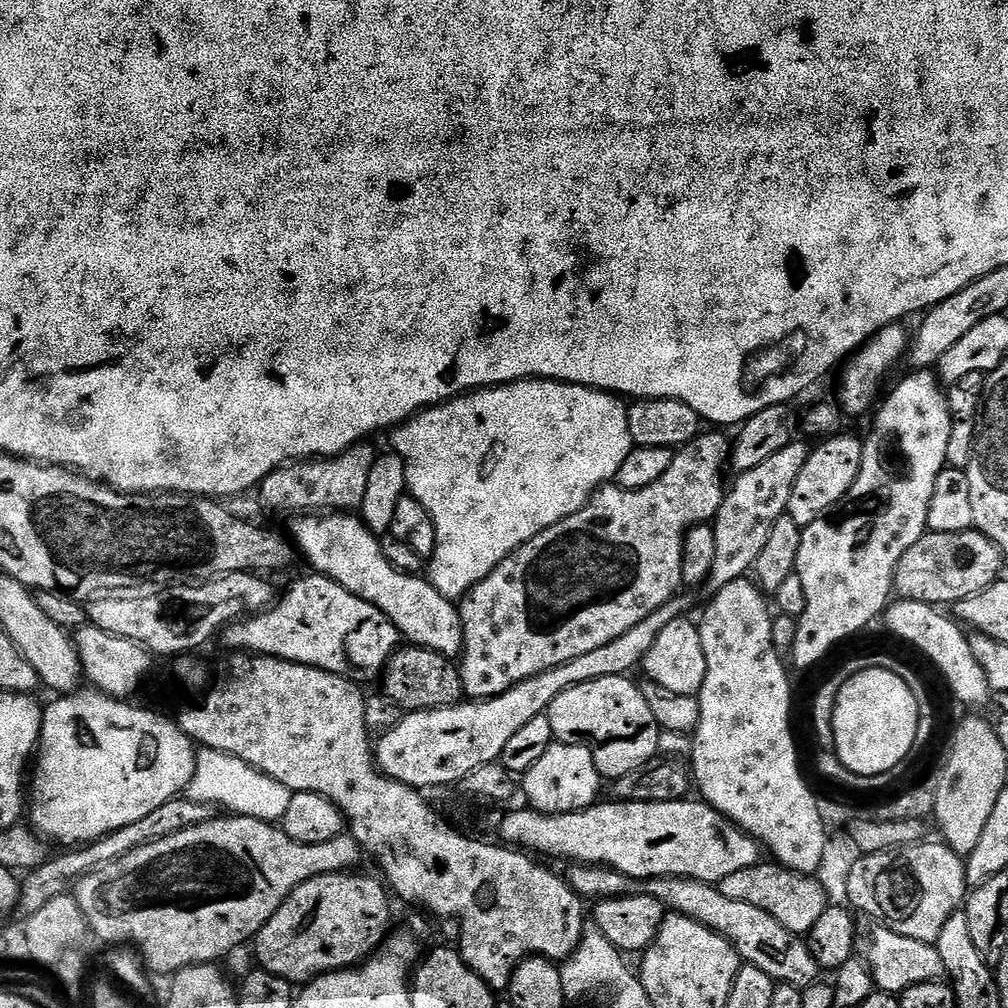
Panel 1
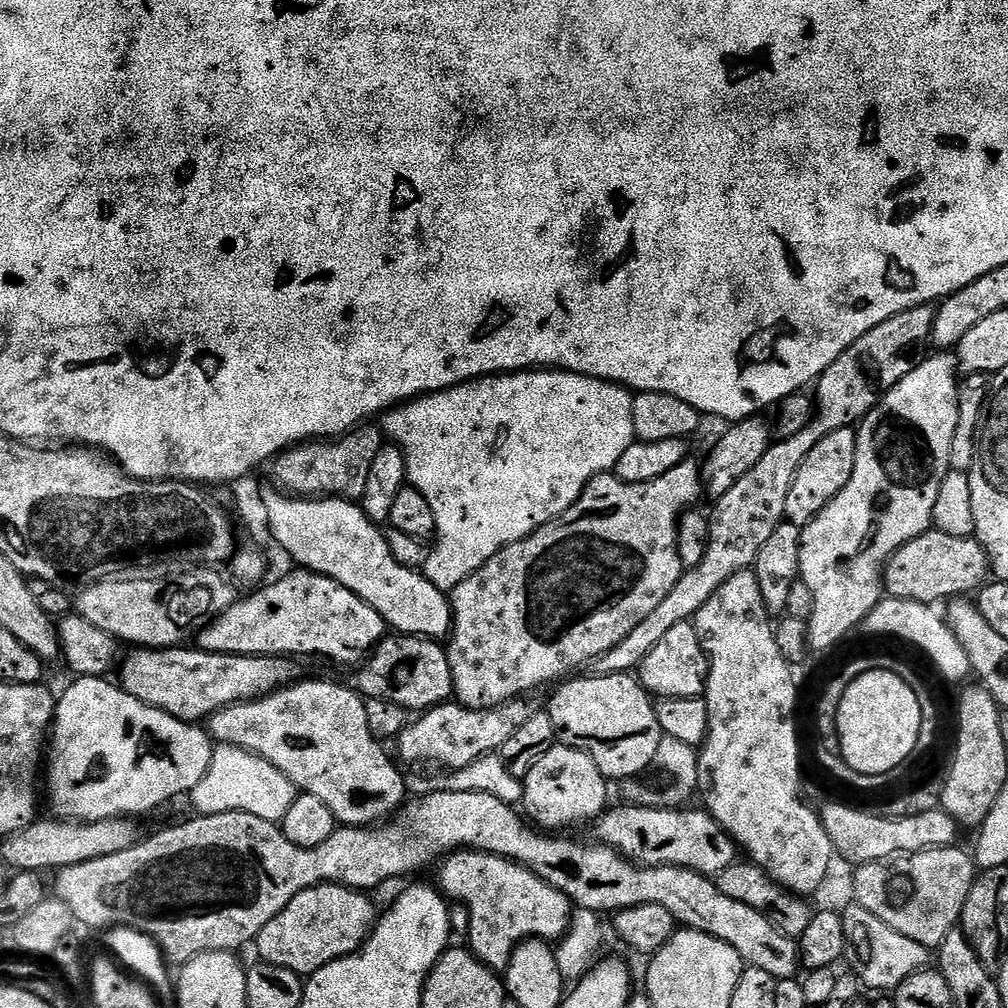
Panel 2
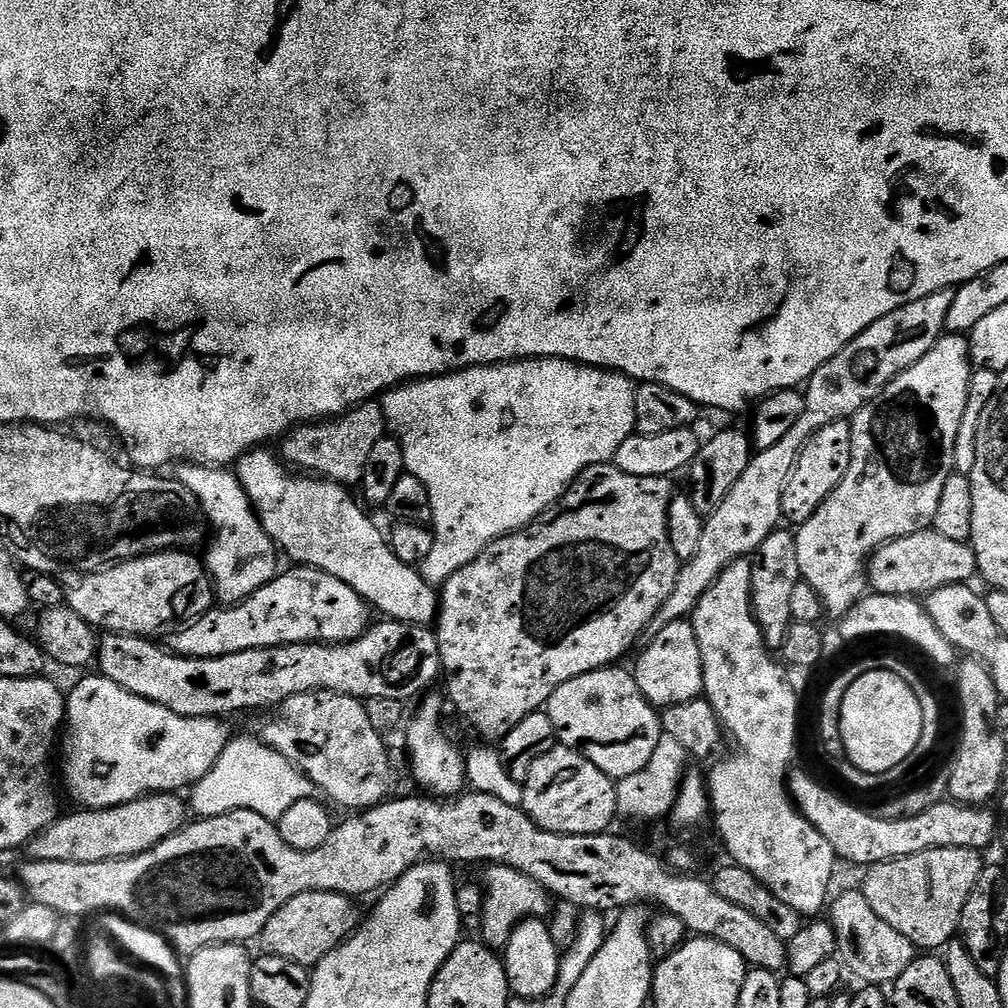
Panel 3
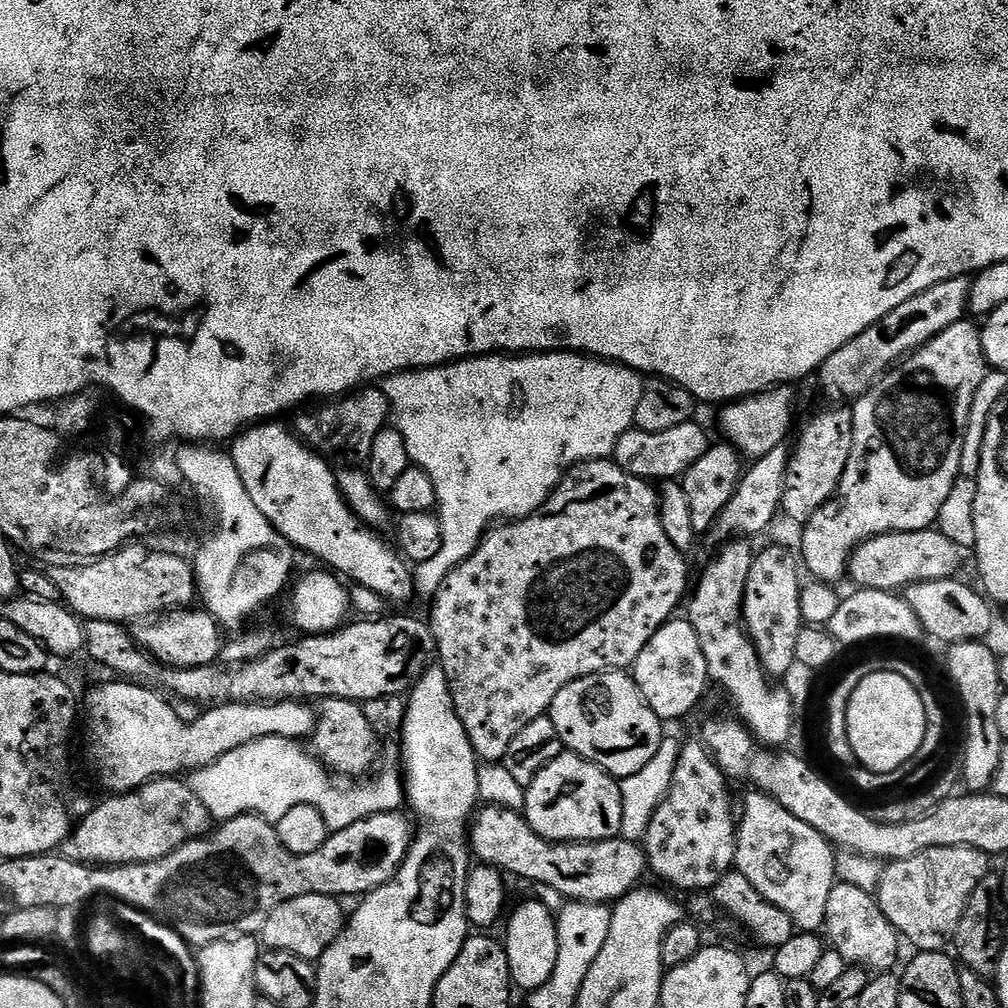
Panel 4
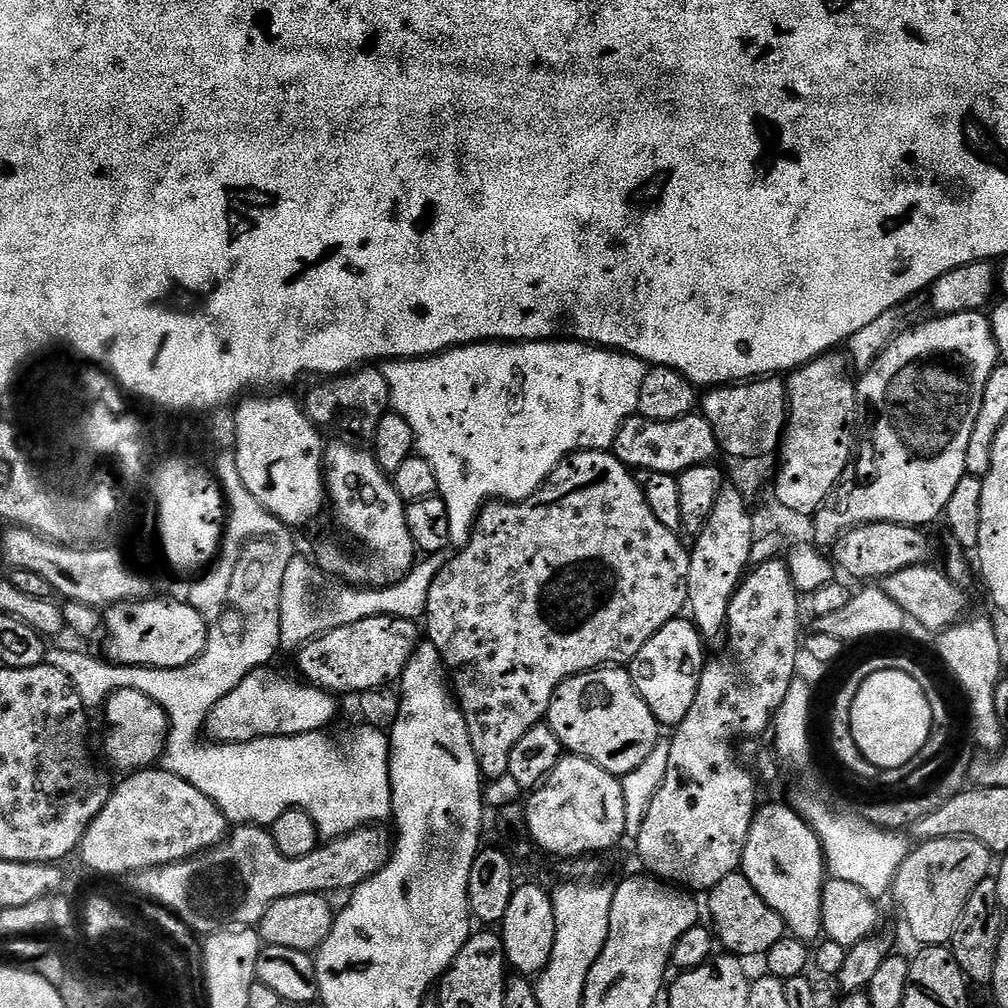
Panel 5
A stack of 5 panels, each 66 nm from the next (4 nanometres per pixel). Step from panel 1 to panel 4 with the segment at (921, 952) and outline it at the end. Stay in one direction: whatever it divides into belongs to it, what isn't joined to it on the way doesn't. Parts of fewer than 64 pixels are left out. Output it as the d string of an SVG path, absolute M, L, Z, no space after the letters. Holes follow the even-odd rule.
M841 882L836 883L836 885L830 890L830 898L826 902L826 918L824 919L824 927L822 932L826 937L827 943L830 945L831 951L842 954L842 958L848 965L859 966L867 970L873 970L873 968L876 968L874 970L877 973L887 973L889 970L895 969L894 966L896 964L896 955L898 955L900 952L900 944L902 945L902 940L897 933L896 927L894 927L894 925L892 925L891 922L886 918L886 914L882 914L880 903L876 901L875 895L873 895L873 893L864 892L863 890L859 889L858 886L852 886L850 884Z

